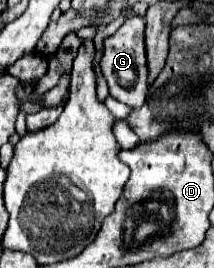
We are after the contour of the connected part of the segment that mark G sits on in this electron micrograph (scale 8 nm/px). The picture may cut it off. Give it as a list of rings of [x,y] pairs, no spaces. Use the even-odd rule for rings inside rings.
[[[128,16],[124,24],[108,38],[104,38],[104,50],[100,58],[100,72],[104,74],[110,96],[118,102],[130,104],[132,108],[140,108],[146,100],[148,92],[148,66],[146,66],[146,50],[144,50],[144,26],[146,22],[140,16]]]

